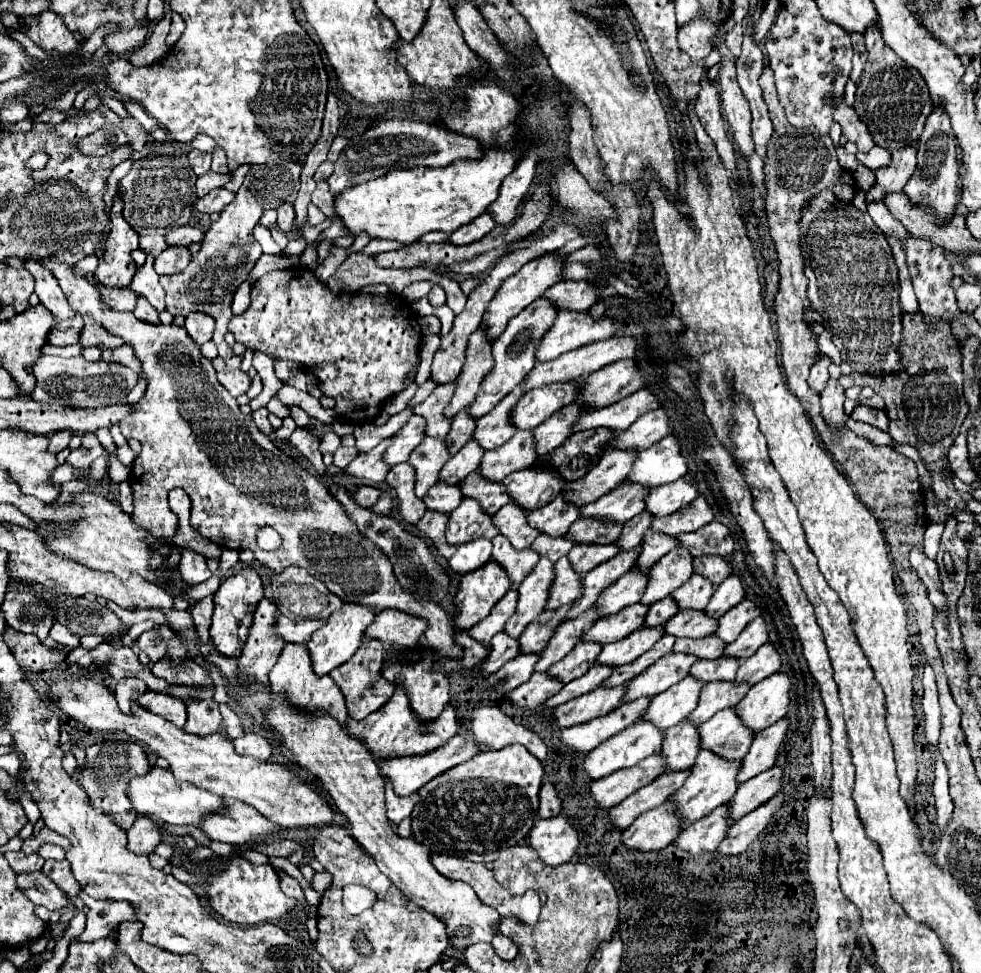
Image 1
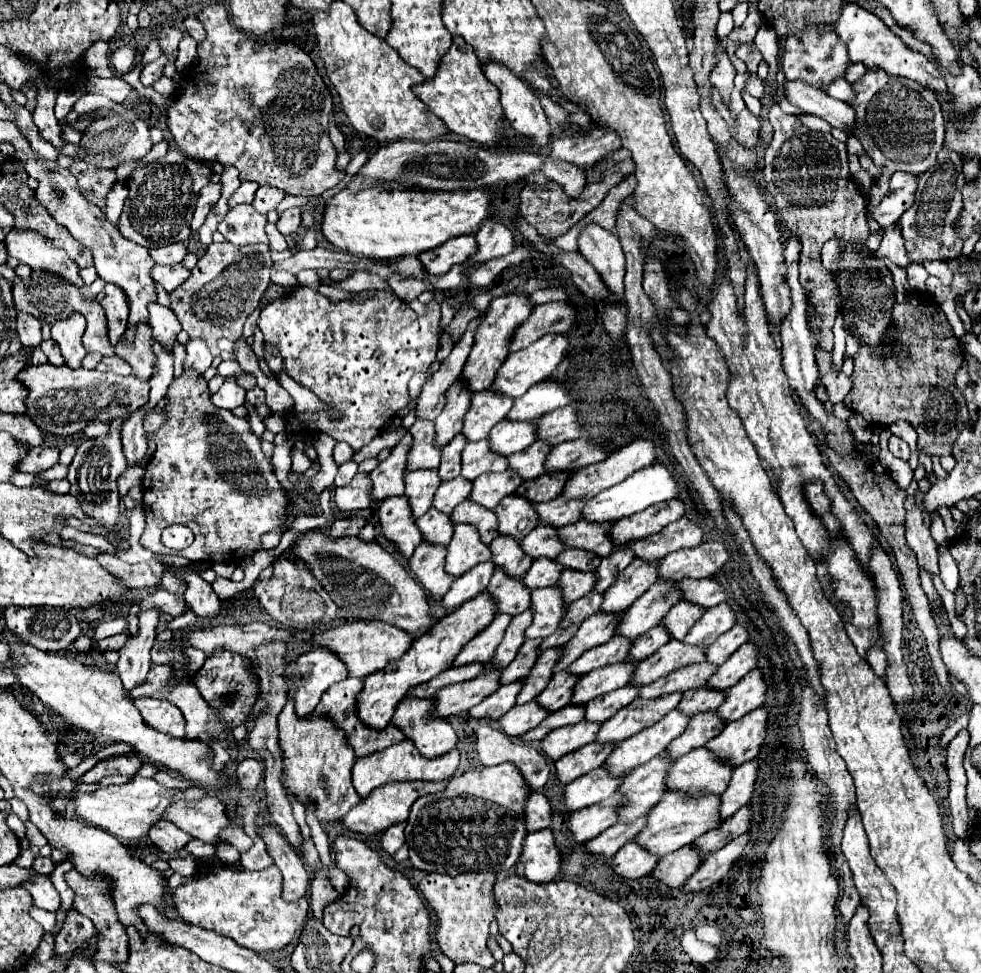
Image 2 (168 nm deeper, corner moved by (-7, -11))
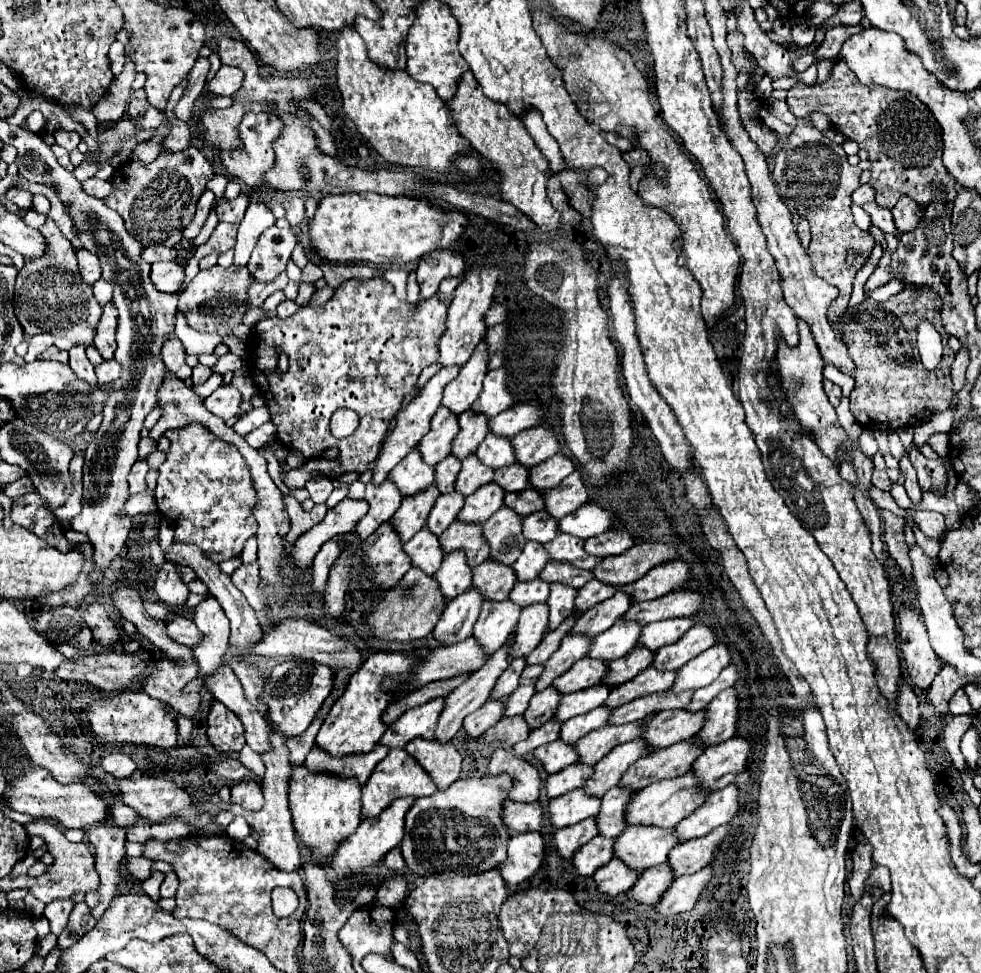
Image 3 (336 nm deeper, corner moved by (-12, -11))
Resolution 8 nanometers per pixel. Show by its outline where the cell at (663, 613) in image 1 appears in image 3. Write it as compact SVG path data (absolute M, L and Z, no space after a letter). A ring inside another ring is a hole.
M634 647L624 657L608 663L608 673L604 675L602 685L616 687L624 681L630 681L632 677L638 675L638 671L644 671L652 663L652 655L654 653L644 647Z

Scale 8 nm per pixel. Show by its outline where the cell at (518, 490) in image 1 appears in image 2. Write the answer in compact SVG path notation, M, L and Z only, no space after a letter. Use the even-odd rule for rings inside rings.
M515 493L507 495L495 507L495 513L499 517L499 533L515 539L523 539L539 523L539 515L535 515L535 503L527 503L527 499L519 499Z

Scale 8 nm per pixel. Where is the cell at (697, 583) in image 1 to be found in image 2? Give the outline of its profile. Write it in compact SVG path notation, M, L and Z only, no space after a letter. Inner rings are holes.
M679 601L671 607L671 611L663 617L661 623L669 629L671 637L683 639L683 635L687 635L687 631L703 617L703 611L703 607L691 607L691 603Z

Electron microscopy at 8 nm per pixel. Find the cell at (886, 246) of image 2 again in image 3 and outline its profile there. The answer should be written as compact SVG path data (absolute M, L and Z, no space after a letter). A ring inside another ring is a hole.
M876 201L862 203L862 209L872 217L872 223L874 223L878 229L882 229L884 233L894 233L894 235L898 235L896 227L894 227L894 221L892 221L892 213L890 213L890 209L880 207Z

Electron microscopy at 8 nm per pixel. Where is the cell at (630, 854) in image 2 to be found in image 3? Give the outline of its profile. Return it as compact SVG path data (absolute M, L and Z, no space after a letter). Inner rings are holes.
M612 859L610 863L606 863L594 873L596 889L608 895L610 899L620 893L626 893L636 883L636 879L638 879L638 873L630 871L624 863L620 863L620 859Z

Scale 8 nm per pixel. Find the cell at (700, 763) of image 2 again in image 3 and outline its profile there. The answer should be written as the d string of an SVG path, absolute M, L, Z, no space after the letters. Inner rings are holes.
M686 773L678 779L656 781L632 795L632 799L624 811L624 823L626 825L654 825L654 827L664 827L664 829L676 827L676 823L680 823L680 819L688 817L706 799L708 799L708 793L700 787L700 783L696 783L696 777L692 773Z

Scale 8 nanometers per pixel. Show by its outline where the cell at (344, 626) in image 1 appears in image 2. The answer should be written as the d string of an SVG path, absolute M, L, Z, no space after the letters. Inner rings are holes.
M315 647L289 663L285 677L289 681L289 697L295 699L295 711L299 717L305 717L317 707L321 695L333 683L347 677L347 667L331 651Z

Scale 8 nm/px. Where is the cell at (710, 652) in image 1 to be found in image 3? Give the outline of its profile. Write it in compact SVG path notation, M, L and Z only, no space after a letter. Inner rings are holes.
M684 691L678 695L672 693L654 693L648 697L640 697L624 707L618 707L612 711L608 723L610 725L624 725L624 723L638 723L644 717L664 711L664 709L684 709L688 701L692 699L692 691Z

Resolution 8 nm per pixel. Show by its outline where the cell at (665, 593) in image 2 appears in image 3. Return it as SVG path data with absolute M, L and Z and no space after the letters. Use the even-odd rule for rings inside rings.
M620 619L614 623L614 627L596 635L586 657L610 663L636 647L640 631L642 631L642 623L628 623Z

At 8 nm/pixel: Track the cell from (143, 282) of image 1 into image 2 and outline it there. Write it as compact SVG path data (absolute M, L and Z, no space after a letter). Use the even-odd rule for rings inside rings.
M149 303L149 323L153 327L153 337L159 339L163 345L173 345L177 339L177 333L181 331L181 325L175 317L175 313L159 303Z

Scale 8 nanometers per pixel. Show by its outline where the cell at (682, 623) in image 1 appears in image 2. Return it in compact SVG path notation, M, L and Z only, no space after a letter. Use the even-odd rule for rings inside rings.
M671 639L669 643L659 647L655 651L655 655L651 655L649 659L643 659L637 665L637 671L635 671L631 685L653 683L659 677L669 675L673 669L677 669L681 665L699 663L699 661L705 661L705 649L703 647L695 647L695 645L683 643L679 639Z

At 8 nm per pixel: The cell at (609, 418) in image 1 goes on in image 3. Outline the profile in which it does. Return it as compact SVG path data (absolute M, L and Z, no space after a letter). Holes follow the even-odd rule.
M556 453L554 457L546 459L544 463L532 467L528 473L528 481L530 481L532 489L542 493L542 491L558 487L560 481L564 477L568 477L572 471L574 471L574 463L568 457Z

